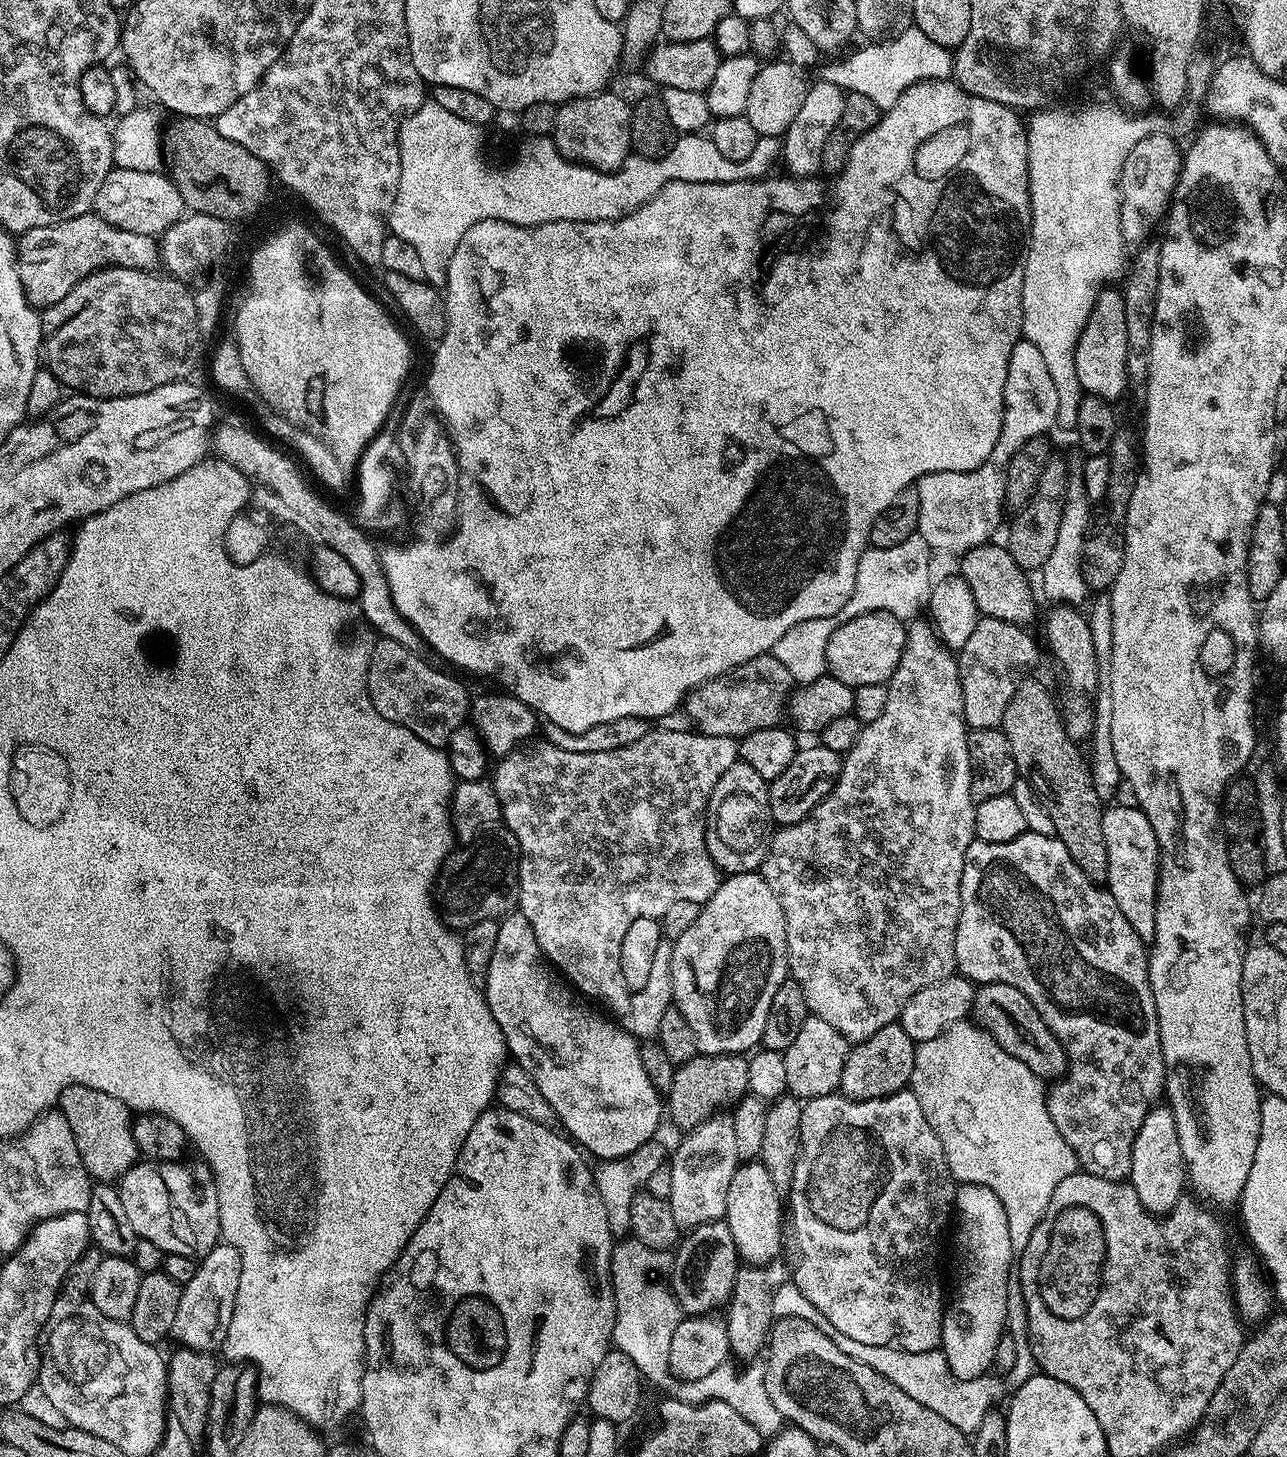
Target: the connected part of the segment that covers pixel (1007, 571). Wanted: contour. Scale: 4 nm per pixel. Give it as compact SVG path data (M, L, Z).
M989 542L971 548L959 557L958 575L970 586L974 593L974 602L981 617L998 618L1008 623L1028 626L1036 616L1036 600L1032 597L1032 588L1028 585L1025 573L1014 562L1003 543Z

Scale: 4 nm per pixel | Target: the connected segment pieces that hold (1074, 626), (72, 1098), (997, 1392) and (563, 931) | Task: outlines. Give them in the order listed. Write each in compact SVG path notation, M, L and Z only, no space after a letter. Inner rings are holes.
M1060 602L1048 612L1044 620L1044 640L1054 663L1060 667L1060 692L1058 705L1070 739L1084 742L1096 728L1096 705L1094 697L1102 684L1102 669L1096 661L1094 634L1090 634L1087 615L1068 602Z
M68 1084L60 1095L58 1110L70 1122L78 1154L89 1176L100 1182L116 1182L137 1163L138 1149L132 1133L134 1116L121 1100L102 1094L102 1090L90 1090L90 1086Z
M1016 1274L1008 1280L1006 1332L1009 1337L1012 1335L1012 1365L1009 1366L1004 1380L1000 1376L992 1376L993 1374L985 1374L973 1380L959 1380L950 1370L950 1366L946 1362L946 1354L940 1348L935 1348L929 1352L907 1352L906 1350L894 1350L890 1346L866 1346L862 1342L857 1342L856 1339L849 1338L848 1335L833 1330L830 1322L826 1322L826 1318L822 1318L822 1314L818 1314L818 1309L806 1299L806 1294L802 1294L798 1290L798 1286L791 1282L785 1282L785 1284L777 1283L773 1287L772 1315L781 1320L785 1320L786 1318L802 1318L810 1326L814 1326L820 1330L826 1338L830 1338L834 1342L834 1346L838 1346L838 1350L842 1350L842 1354L850 1354L850 1358L854 1358L858 1362L870 1366L870 1370L874 1370L878 1374L882 1374L882 1378L894 1382L894 1386L898 1386L898 1390L903 1390L906 1394L910 1394L910 1398L914 1398L914 1402L922 1402L922 1406L926 1406L929 1410L934 1410L934 1414L942 1414L942 1418L946 1418L946 1422L950 1422L950 1426L958 1426L958 1430L962 1430L966 1434L976 1433L978 1426L982 1426L982 1418L986 1418L986 1414L997 1407L996 1400L1002 1399L1004 1395L1005 1399L1009 1394L1015 1392L1018 1386L1022 1386L1022 1382L1026 1382L1030 1377L1037 1375L1038 1372L1036 1359L1030 1350L1026 1302L1022 1294L1019 1275Z
M660 728L657 732L656 729L649 730L642 738L638 738L638 742L630 742L618 750L602 750L590 754L562 750L547 742L539 743L528 746L533 748L525 747L503 757L497 763L500 765L496 768L496 776L491 777L498 794L503 827L510 829L514 838L518 838L520 847L518 911L526 918L526 922L530 922L534 938L541 952L544 953L544 959L558 969L561 977L577 993L583 994L589 1001L597 1000L598 1003L605 1004L612 1012L626 1014L630 1010L633 992L626 986L626 978L622 978L622 938L626 934L626 929L630 927L630 922L634 922L634 918L662 918L666 910L674 906L674 902L705 904L714 894L714 890L718 890L722 872L707 852L705 812L708 810L708 799L711 798L714 786L718 784L723 772L734 760L732 756L724 756L725 737L706 736L695 730L689 732L675 732L672 728Z

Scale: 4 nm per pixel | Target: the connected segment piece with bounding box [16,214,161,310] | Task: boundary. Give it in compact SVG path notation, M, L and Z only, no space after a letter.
M89 214L23 233L18 240L16 263L24 295L37 309L43 310L54 302L62 302L82 278L104 268L155 269L161 263L160 245L155 236L134 234L134 230L110 226L100 216Z

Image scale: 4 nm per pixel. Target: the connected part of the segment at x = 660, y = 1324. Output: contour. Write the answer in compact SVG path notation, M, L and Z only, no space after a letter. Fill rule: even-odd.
M624 1238L612 1249L612 1289L616 1299L616 1321L612 1331L615 1351L626 1354L634 1366L638 1366L641 1377L664 1391L665 1397L681 1400L687 1404L705 1404L708 1400L726 1402L734 1406L754 1430L765 1438L771 1438L785 1427L786 1421L774 1402L766 1394L763 1363L748 1362L739 1372L732 1362L710 1370L697 1380L680 1380L670 1370L670 1338L678 1330L682 1313L672 1293L670 1269L672 1256L667 1251L651 1248L635 1238Z

